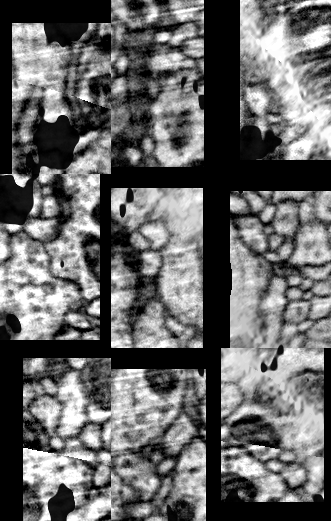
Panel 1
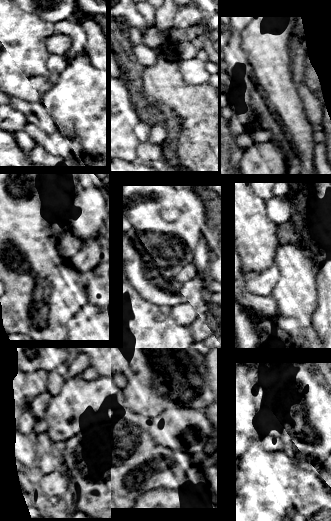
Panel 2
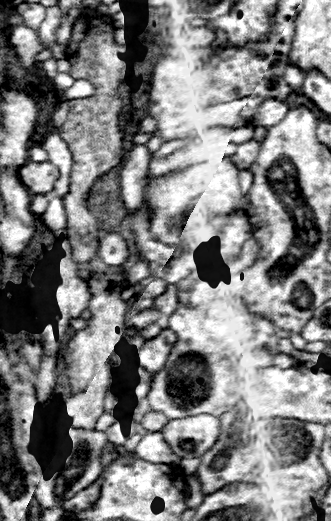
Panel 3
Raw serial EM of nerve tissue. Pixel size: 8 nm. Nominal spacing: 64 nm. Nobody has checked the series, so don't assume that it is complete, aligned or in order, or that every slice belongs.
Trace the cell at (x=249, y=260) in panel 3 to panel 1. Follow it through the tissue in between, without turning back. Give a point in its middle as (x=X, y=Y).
(x=51, y=210)

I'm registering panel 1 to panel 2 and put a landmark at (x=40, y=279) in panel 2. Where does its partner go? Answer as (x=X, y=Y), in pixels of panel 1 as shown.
(x=86, y=235)

